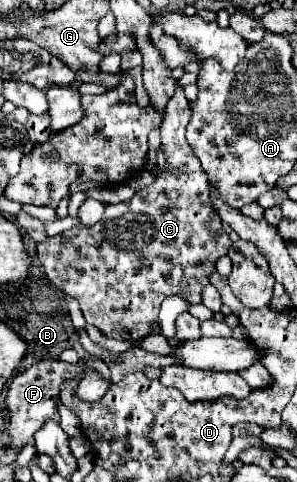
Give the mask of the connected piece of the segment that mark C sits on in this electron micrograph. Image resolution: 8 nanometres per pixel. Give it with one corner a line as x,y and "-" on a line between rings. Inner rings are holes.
177,86
169,104
165,106
161,122
161,148
165,154
165,168
157,172
155,182
135,192
129,202
119,202
105,208
103,218
93,226
73,226
71,230
51,236
37,244
37,256
49,280
67,296
73,296
85,320
97,326
107,338
115,340
139,340
151,332
151,322
159,314
159,306
165,296
181,294
191,304
201,302
201,290
209,284
215,262
229,246
229,234
223,230
221,218
213,208
211,182
203,172
199,160
191,152
185,140
185,126
189,122
189,102
183,88

